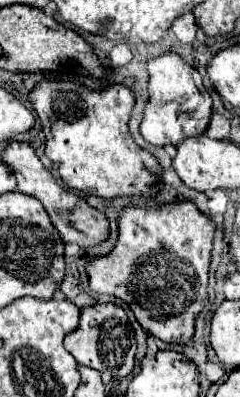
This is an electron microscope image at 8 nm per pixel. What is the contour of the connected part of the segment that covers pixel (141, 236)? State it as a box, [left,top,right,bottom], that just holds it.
[89,201,215,345]

